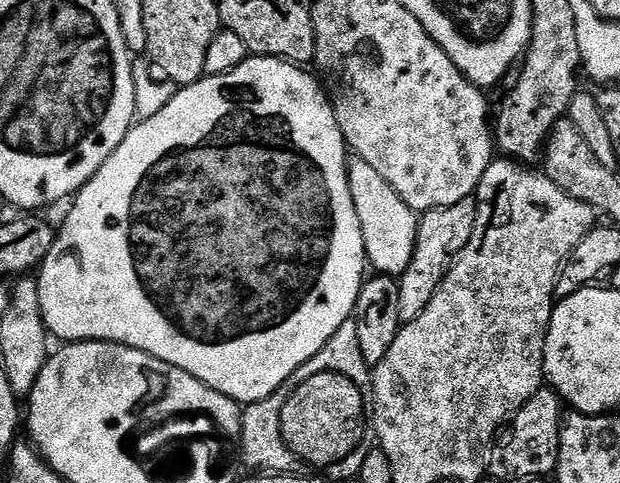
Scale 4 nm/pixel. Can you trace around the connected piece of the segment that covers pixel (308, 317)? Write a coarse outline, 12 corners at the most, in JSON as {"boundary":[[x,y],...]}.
{"boundary":[[325,87],[177,89],[39,267],[53,339],[261,402],[356,314]]}

